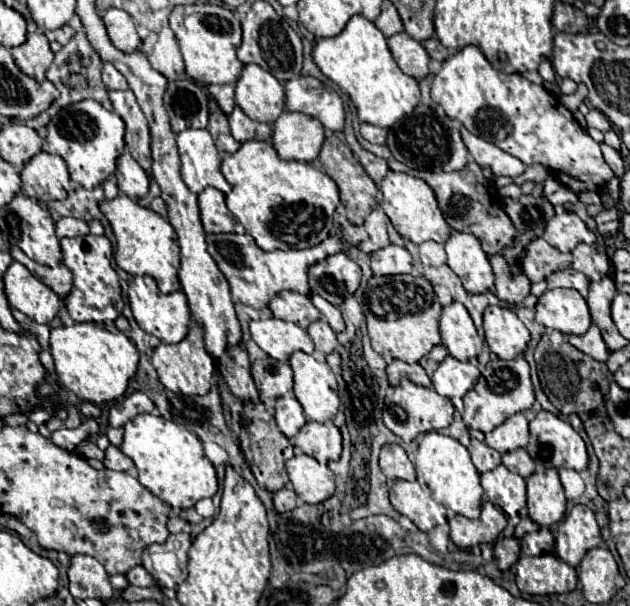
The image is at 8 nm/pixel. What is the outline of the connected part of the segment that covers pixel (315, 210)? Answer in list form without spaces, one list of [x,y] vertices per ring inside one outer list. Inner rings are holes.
[[[245,141],[237,153],[225,155],[221,173],[233,187],[227,195],[227,209],[263,251],[307,249],[329,237],[339,205],[339,189],[313,163],[285,161],[271,143]]]

